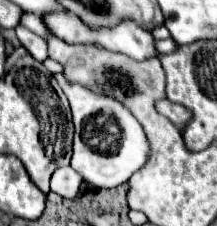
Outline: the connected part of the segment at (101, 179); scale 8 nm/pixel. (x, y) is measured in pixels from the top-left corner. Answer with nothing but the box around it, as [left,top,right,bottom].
[54,73,150,188]

